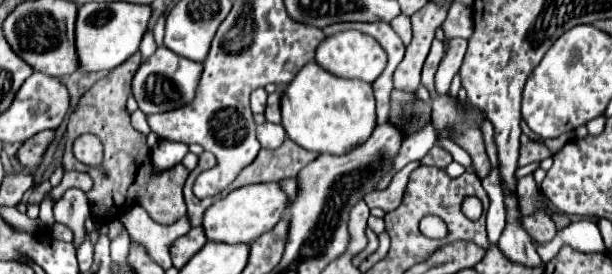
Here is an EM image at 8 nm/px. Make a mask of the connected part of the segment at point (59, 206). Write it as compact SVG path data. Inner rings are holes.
M69 189L55 205L53 205L53 215L57 223L63 223L65 227L71 229L73 233L73 245L79 249L81 243L85 241L85 221L91 215L89 203L83 191L79 189Z

